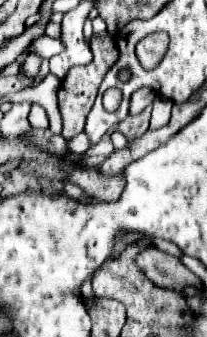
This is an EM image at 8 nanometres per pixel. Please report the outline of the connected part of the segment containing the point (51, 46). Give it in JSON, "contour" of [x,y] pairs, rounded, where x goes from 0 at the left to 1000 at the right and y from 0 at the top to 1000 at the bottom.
{"contour":[[[213,104],[155,122],[135,163],[169,154],[203,175],[242,175],[242,169],[300,157],[300,151],[309,151],[309,128],[290,116],[242,116],[242,110]]]}

